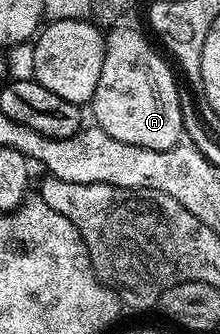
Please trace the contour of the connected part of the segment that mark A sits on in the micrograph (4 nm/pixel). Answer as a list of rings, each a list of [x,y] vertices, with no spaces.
[[[110,27],[105,37],[103,74],[99,74],[99,86],[95,86],[91,101],[96,127],[111,134],[115,142],[127,142],[147,150],[176,148],[183,140],[181,104],[177,101],[173,76],[165,65],[166,57],[145,41],[143,33],[121,27]]]

